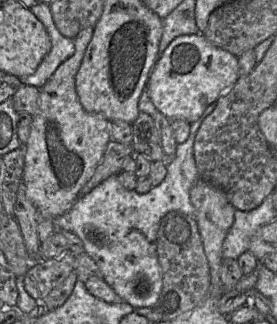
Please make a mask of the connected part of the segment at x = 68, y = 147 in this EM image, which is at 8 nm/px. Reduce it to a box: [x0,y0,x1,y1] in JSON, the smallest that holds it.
[22,28,111,219]

